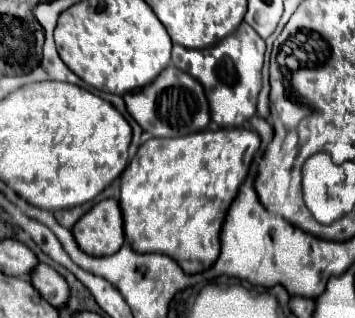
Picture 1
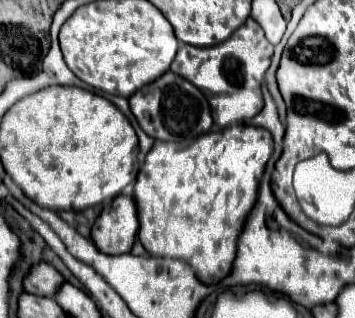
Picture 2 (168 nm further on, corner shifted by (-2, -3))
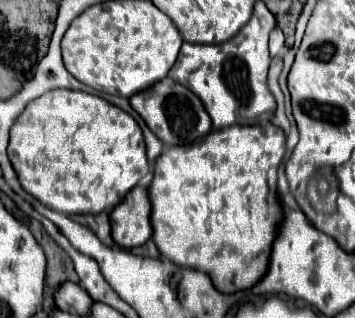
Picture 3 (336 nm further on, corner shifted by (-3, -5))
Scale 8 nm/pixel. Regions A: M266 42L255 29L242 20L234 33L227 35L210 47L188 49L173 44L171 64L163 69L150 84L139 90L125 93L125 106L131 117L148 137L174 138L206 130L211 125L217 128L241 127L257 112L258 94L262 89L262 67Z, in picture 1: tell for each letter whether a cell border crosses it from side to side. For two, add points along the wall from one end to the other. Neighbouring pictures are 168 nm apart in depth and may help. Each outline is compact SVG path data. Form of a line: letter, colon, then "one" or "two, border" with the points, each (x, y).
A: two, border (170, 64), (190, 74), (203, 88), (212, 124)

